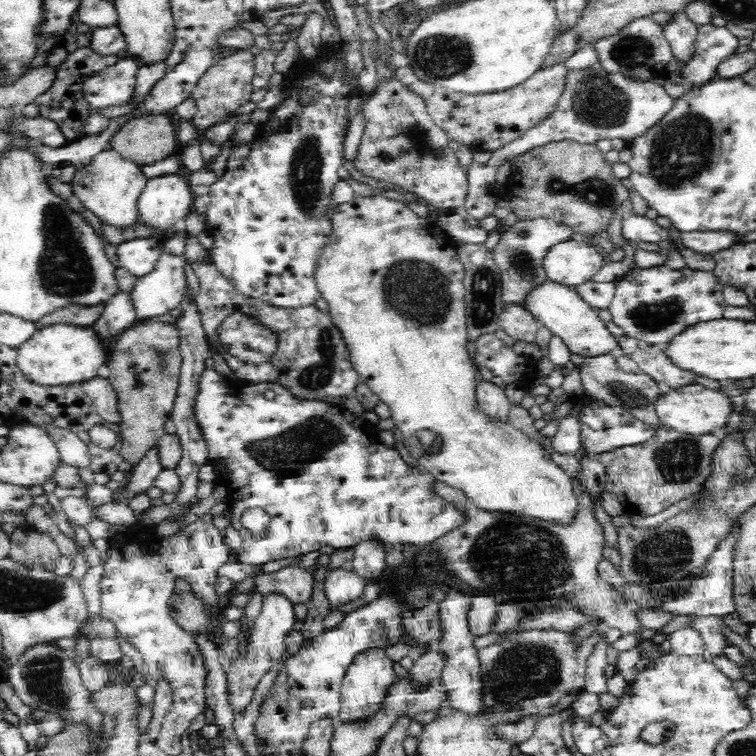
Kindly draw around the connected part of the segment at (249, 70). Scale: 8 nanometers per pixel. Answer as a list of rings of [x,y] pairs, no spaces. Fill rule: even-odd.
[[[238,49],[230,56],[216,60],[216,64],[202,74],[191,92],[197,106],[197,113],[191,118],[195,128],[201,131],[210,128],[228,115],[232,115],[243,104],[250,102],[250,94],[253,91],[254,58],[256,55],[249,50]]]

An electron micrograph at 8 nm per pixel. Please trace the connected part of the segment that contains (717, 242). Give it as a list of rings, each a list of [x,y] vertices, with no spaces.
[[[727,230],[681,232],[680,237],[686,248],[700,254],[712,254],[738,242],[737,236]]]

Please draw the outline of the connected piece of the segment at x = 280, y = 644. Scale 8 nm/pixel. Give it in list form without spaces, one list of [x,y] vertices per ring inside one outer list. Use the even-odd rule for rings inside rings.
[[[270,592],[263,595],[262,608],[255,620],[254,628],[249,632],[248,639],[239,647],[238,656],[232,660],[230,668],[225,671],[228,685],[228,702],[232,712],[238,714],[252,702],[254,692],[262,678],[276,662],[285,654],[285,638],[293,630],[297,622],[294,605],[282,594]]]

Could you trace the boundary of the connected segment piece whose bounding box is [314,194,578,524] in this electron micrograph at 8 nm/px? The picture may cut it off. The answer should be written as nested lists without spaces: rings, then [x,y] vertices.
[[[380,194],[372,196],[372,198],[360,198],[360,196],[356,196],[352,202],[344,202],[343,204],[336,205],[333,208],[333,212],[330,214],[330,222],[332,232],[330,236],[323,241],[323,246],[319,249],[318,260],[314,260],[314,282],[316,283],[316,287],[318,287],[319,294],[322,295],[329,305],[329,313],[332,315],[332,321],[334,321],[334,324],[336,324],[338,330],[341,332],[341,336],[343,337],[349,351],[351,364],[359,373],[361,383],[365,383],[371,391],[375,393],[375,395],[379,396],[379,400],[389,407],[392,420],[396,424],[396,427],[398,427],[398,429],[402,432],[404,446],[417,460],[418,464],[421,465],[423,470],[426,470],[426,473],[434,476],[436,481],[444,482],[450,487],[462,490],[468,498],[472,498],[473,502],[476,503],[477,508],[480,510],[487,510],[488,512],[511,512],[512,514],[517,514],[518,516],[532,516],[534,518],[539,518],[540,520],[545,520],[546,522],[553,522],[554,524],[566,524],[567,521],[570,521],[571,518],[574,517],[574,514],[578,512],[578,499],[574,496],[574,488],[571,484],[570,476],[568,476],[568,474],[566,474],[560,466],[556,465],[556,463],[552,461],[552,458],[550,457],[552,452],[549,453],[546,451],[546,449],[544,449],[544,445],[542,445],[540,441],[530,439],[528,435],[518,430],[518,428],[514,428],[514,426],[511,426],[509,423],[502,423],[492,418],[488,418],[477,406],[477,383],[475,382],[476,370],[474,370],[473,360],[470,359],[466,348],[469,339],[467,336],[467,306],[465,303],[466,287],[463,283],[465,272],[464,265],[462,265],[462,261],[459,259],[459,254],[457,253],[458,242],[446,236],[446,233],[440,230],[440,227],[437,224],[430,224],[427,219],[418,216],[418,213],[413,212],[401,201],[388,200],[388,198],[382,198],[382,195]]]

